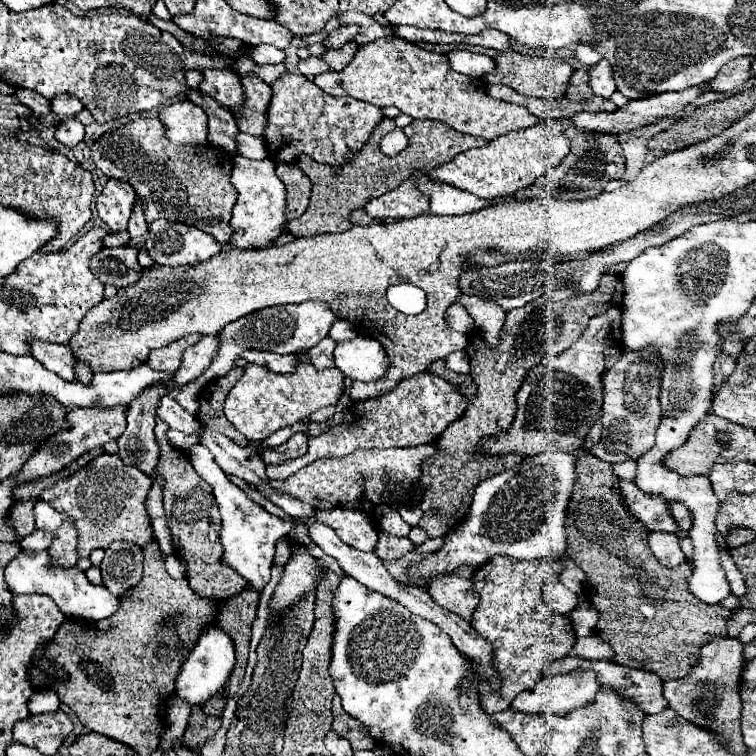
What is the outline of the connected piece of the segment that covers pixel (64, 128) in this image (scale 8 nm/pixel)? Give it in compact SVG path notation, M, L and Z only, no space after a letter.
M68 118L62 122L56 130L56 140L68 148L78 146L84 140L84 124L78 122L76 118Z

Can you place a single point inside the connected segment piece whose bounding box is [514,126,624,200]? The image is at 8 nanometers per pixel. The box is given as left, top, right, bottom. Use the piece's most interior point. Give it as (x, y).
(595, 159)

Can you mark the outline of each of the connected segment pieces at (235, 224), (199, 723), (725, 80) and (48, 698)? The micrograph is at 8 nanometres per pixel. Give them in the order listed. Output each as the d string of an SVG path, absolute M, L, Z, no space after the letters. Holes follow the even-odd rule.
M234 158L234 172L232 172L232 184L238 190L238 200L234 204L234 218L230 220L230 226L234 230L230 238L230 246L240 250L250 248L268 248L272 246L274 238L284 234L284 186L282 180L274 172L276 164L272 160L248 160L248 158ZM242 214L242 216L236 216Z
M202 710L192 712L186 732L184 732L184 742L188 748L200 748L200 742L204 742L208 736L212 736L220 728L220 718L208 716Z
M748 56L734 58L728 64L720 68L716 78L710 80L710 90L714 92L738 92L742 84L752 76L750 72L750 60Z
M38 690L32 694L28 708L30 708L30 714L56 712L56 710L60 710L60 698L54 690Z

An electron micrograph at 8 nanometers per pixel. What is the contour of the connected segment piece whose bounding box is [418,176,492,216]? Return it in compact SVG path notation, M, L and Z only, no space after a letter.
M420 178L418 188L424 194L430 194L430 214L450 214L450 216L458 216L458 214L470 214L470 212L478 212L486 206L492 204L492 200L482 200L482 198L474 198L472 194L466 194L462 190L450 188L448 184L436 184L430 178Z

